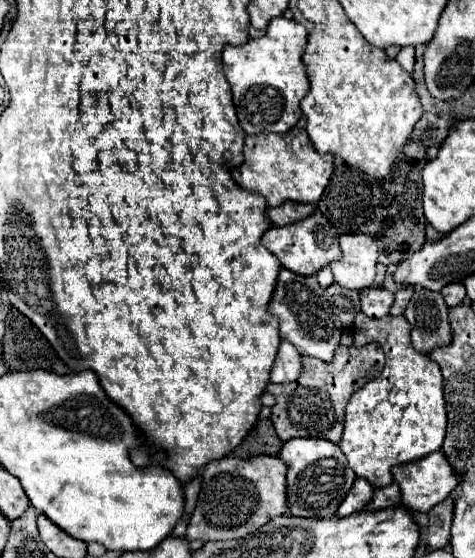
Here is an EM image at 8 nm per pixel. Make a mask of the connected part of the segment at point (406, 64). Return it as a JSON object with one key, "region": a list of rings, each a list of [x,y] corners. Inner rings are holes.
{"region":[[[402,47],[402,51],[398,53],[396,61],[398,61],[408,73],[412,73],[412,69],[414,69],[414,47]]]}

